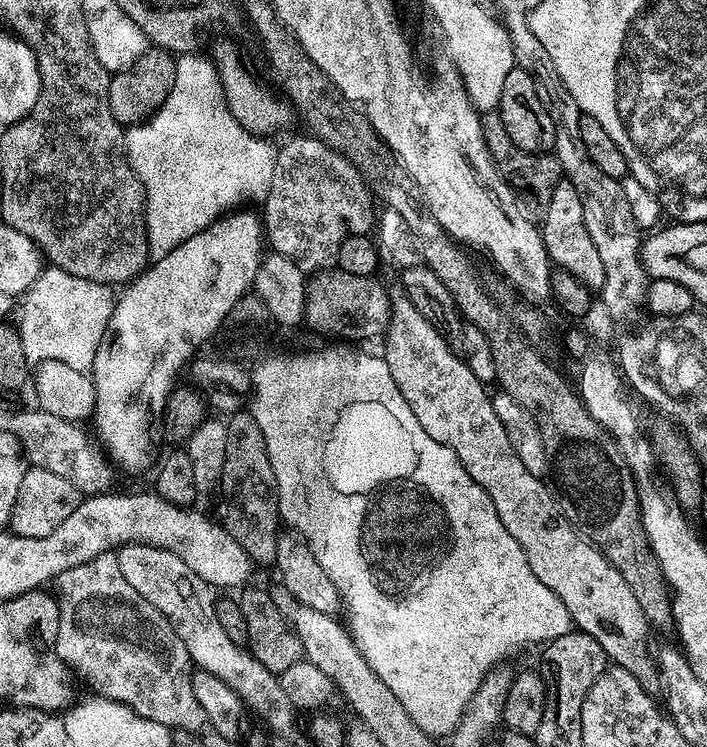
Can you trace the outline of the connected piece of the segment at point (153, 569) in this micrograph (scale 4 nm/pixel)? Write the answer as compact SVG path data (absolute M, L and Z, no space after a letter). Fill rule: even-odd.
M137 542L124 544L116 552L116 557L118 566L122 566L122 574L126 578L126 582L130 582L130 586L134 586L134 590L138 590L138 594L142 594L142 598L146 598L146 602L150 602L150 606L154 606L154 610L158 610L168 619L170 626L178 634L178 638L182 638L182 646L186 646L188 657L192 659L193 665L199 671L209 672L222 678L222 682L226 682L226 686L232 688L247 707L249 704L258 715L268 716L268 720L272 724L280 724L294 715L292 704L286 698L286 694L282 694L282 686L277 673L266 670L266 666L262 666L262 662L255 660L251 652L230 642L226 630L222 630L222 622L218 622L216 617L216 604L214 599L212 600L213 589L202 578L198 578L198 574L194 574L190 570L190 566L186 566L186 562L182 562L182 558L161 548L155 548L152 544Z

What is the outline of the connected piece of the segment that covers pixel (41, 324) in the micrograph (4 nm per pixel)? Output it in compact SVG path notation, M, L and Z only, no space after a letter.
M51 266L45 267L37 280L22 296L24 305L20 308L18 331L24 347L24 357L29 362L57 359L58 362L65 363L66 366L73 367L76 371L87 373L98 354L98 346L106 334L108 323L112 317L114 296L108 292L111 292L109 285L71 276Z

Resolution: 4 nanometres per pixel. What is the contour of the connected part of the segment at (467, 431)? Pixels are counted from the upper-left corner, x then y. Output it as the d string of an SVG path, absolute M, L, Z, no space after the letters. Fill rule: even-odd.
M406 298L392 301L387 340L388 345L382 349L384 361L390 366L390 374L410 410L414 410L414 418L422 422L422 430L434 442L454 450L466 474L490 494L502 526L522 546L538 582L550 586L562 598L562 606L566 606L573 625L594 638L615 667L630 670L647 692L655 693L660 688L660 673L656 671L650 648L648 652L650 623L642 606L638 606L638 598L634 598L634 590L630 590L626 578L618 574L599 548L590 544L566 518L553 489L541 477L526 470L502 422L498 422L498 414L494 414L492 396L486 385L474 378L470 366Z

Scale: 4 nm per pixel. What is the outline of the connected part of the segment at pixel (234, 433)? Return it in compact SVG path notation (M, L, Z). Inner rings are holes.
M241 410L231 413L226 423L228 426L226 462L220 475L218 485L220 501L216 504L215 515L230 534L230 538L234 538L234 542L238 542L242 550L246 550L246 554L253 562L257 565L271 565L276 558L278 543L276 531L282 528L282 521L270 458L266 454L266 442L251 411Z

